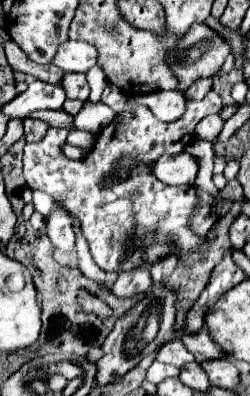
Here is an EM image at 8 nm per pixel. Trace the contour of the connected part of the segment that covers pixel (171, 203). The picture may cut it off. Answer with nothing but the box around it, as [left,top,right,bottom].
[24,85,222,273]

